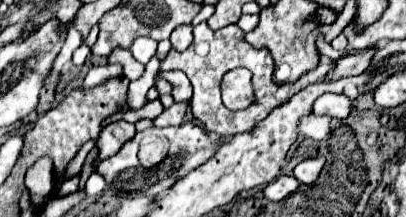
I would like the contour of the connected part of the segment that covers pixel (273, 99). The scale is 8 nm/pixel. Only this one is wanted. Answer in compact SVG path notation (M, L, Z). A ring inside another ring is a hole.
M206 22L194 26L194 40L192 44L184 50L184 52L176 52L170 50L166 54L166 58L160 60L160 70L182 70L188 80L192 82L194 88L194 96L192 96L192 114L196 120L202 122L202 126L206 128L206 132L214 132L218 136L234 136L234 134L242 134L242 132L252 132L252 128L256 128L256 124L260 120L264 120L274 108L278 108L280 104L288 102L296 92L300 92L302 88L306 88L308 84L320 82L326 78L326 74L334 68L334 64L324 64L320 62L312 72L304 74L296 84L276 84L272 82L272 72L274 72L274 62L272 56L266 48L256 50L252 48L246 40L244 40L244 32L232 24L220 30L210 30ZM244 66L254 74L254 84L256 84L256 102L252 106L248 106L246 110L226 110L222 104L221 98L221 81L232 68Z

